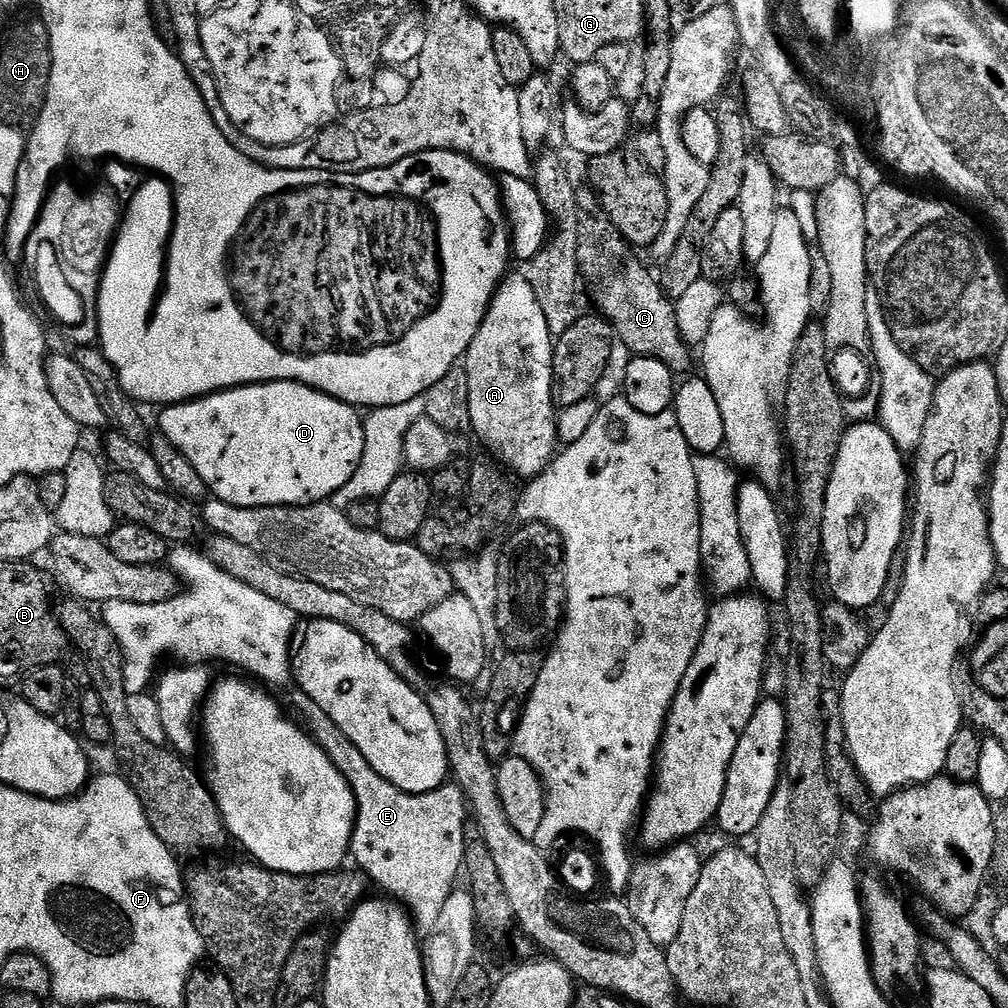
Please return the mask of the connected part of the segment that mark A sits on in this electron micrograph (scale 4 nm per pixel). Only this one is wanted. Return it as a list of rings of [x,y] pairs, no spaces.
[[[524,274],[512,276],[505,275],[500,281],[500,285],[496,288],[496,293],[492,295],[491,302],[488,303],[488,313],[484,315],[484,320],[480,323],[480,328],[474,334],[474,338],[470,342],[466,355],[462,360],[462,371],[468,375],[468,385],[470,386],[470,422],[472,423],[471,431],[476,432],[476,436],[482,443],[488,447],[487,455],[495,458],[509,473],[517,472],[524,478],[539,476],[545,468],[551,465],[554,459],[554,453],[558,448],[556,438],[556,418],[557,409],[553,407],[551,398],[551,382],[552,382],[552,354],[554,337],[550,330],[547,329],[546,317],[542,314],[542,308],[538,306],[537,295],[534,294],[533,287]]]

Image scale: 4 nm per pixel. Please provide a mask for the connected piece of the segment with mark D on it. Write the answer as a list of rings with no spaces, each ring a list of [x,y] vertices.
[[[275,380],[269,384],[245,384],[242,388],[228,388],[225,392],[214,392],[210,396],[201,396],[198,400],[185,400],[183,404],[169,404],[159,413],[159,431],[172,443],[185,458],[202,474],[202,482],[206,482],[209,493],[222,502],[230,502],[243,508],[261,508],[262,506],[302,506],[303,504],[319,504],[331,501],[332,496],[350,478],[354,478],[354,470],[362,462],[364,453],[364,422],[361,413],[351,404],[344,404],[317,388],[307,388],[304,384],[295,384],[293,380]]]

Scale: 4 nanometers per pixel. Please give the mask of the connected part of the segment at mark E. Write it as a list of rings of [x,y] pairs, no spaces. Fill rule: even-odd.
[[[301,695],[299,699],[296,704],[300,711],[299,719],[306,725],[312,739],[334,762],[334,766],[338,766],[338,770],[352,787],[356,799],[356,825],[352,831],[350,849],[351,859],[356,859],[355,867],[371,881],[376,883],[377,880],[389,892],[385,893],[393,901],[403,905],[417,937],[427,938],[434,930],[438,917],[442,915],[446,898],[450,898],[457,887],[456,875],[461,875],[464,866],[464,829],[470,820],[464,791],[452,782],[445,782],[438,790],[417,796],[398,790],[390,782],[386,782],[384,776],[376,773],[366,758],[362,758],[358,746],[354,746],[354,742],[350,742],[350,738],[346,738],[346,734],[342,734],[338,726],[334,726],[330,714],[326,714],[326,710],[322,710],[322,706],[318,706],[312,696]]]

